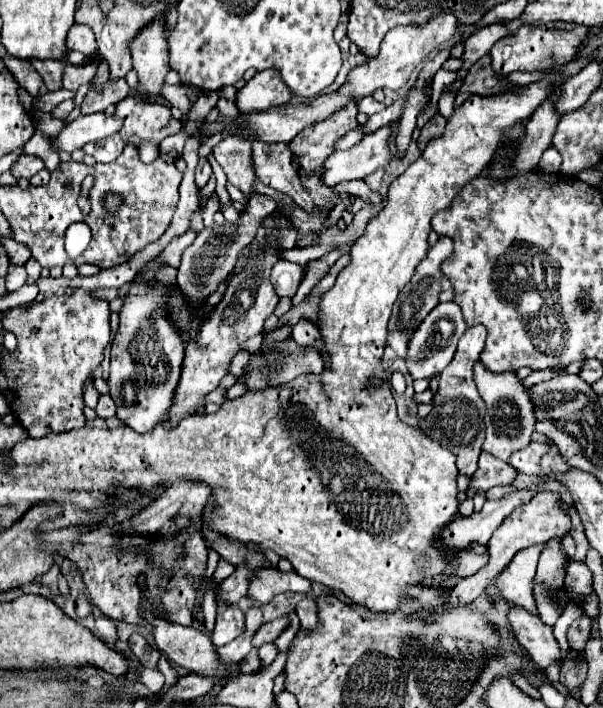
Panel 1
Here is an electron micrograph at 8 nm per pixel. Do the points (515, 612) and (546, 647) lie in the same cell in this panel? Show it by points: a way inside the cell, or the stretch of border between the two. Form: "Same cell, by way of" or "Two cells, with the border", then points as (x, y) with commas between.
Same cell, by way of (540, 640)

